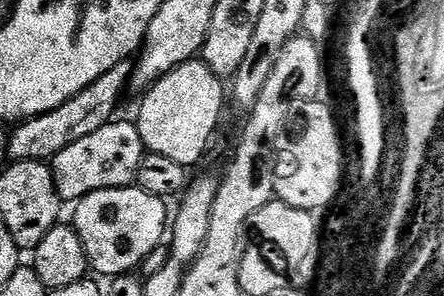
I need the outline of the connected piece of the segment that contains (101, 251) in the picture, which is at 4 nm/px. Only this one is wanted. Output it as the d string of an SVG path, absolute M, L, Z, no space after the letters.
M138 186L97 190L78 200L73 227L81 238L90 271L96 272L96 277L126 276L134 273L144 260L154 257L155 247L162 240L164 243L169 232L167 204L164 197L149 194Z

